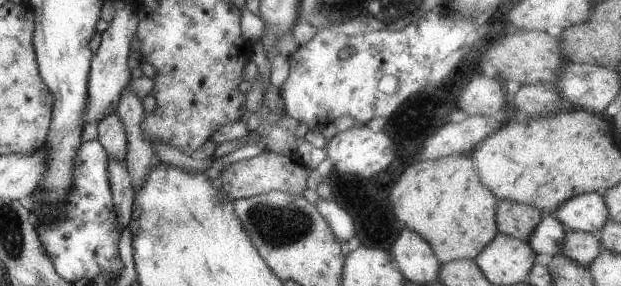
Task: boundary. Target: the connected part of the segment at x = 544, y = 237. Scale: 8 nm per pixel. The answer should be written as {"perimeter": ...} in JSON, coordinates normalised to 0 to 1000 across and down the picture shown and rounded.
{"perimeter":[[[887,748],[874,755],[871,780],[862,794],[862,808],[852,822],[852,857],[863,888],[900,892],[907,864],[911,801]]]}

